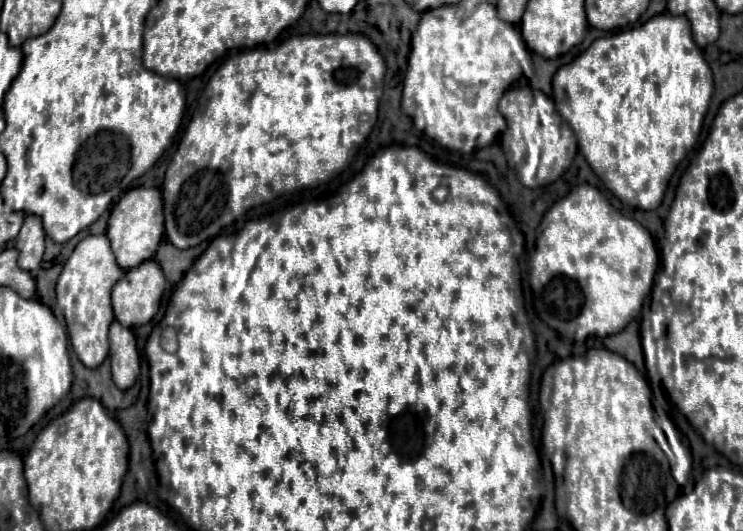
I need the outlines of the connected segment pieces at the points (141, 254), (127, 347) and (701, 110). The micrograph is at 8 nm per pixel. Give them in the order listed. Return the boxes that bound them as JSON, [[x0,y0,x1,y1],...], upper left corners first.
[[106,188,164,270],[110,320,140,390],[552,12,714,210]]

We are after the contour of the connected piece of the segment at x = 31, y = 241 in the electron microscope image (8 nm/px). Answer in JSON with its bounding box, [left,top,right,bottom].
[16,214,44,270]

